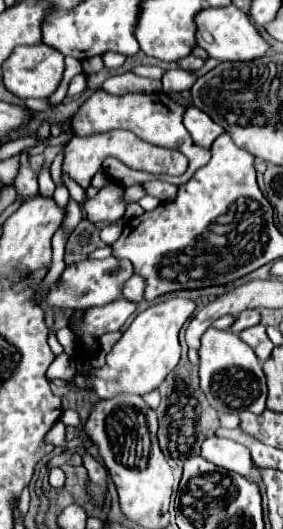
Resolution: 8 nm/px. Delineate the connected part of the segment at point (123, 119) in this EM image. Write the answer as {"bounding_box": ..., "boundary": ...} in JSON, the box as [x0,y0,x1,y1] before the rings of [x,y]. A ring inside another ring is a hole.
{"bounding_box":[72,90,211,186],"boundary":[[[96,90],[80,106],[80,110],[74,114],[74,118],[72,118],[72,132],[76,136],[90,136],[94,132],[108,132],[108,130],[122,128],[122,130],[134,132],[138,138],[148,140],[148,142],[152,142],[156,146],[166,146],[166,148],[180,150],[182,154],[186,154],[186,158],[190,162],[188,170],[180,178],[174,178],[174,180],[162,178],[164,182],[180,186],[180,184],[188,182],[194,176],[194,172],[198,168],[202,168],[211,158],[210,149],[194,144],[194,140],[190,138],[188,130],[184,130],[182,114],[184,114],[184,108],[178,106],[176,102],[172,102],[166,94],[124,94],[124,96],[112,96],[112,94],[104,92],[104,90]]]}

